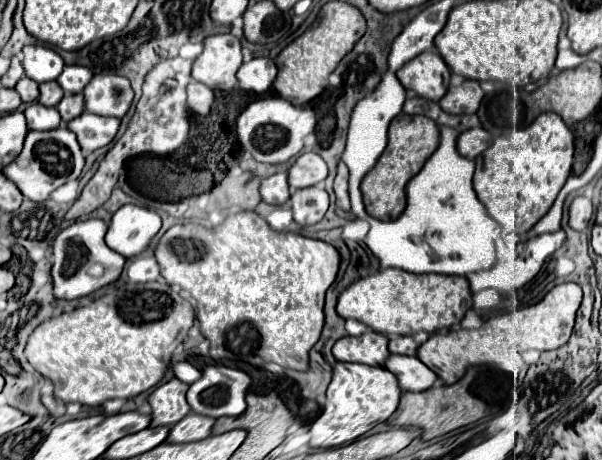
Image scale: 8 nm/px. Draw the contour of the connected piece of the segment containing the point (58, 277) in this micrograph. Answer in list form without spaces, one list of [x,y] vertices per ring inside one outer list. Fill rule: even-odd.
[[[86,219],[76,221],[70,227],[66,227],[56,239],[54,239],[54,265],[52,265],[52,281],[54,281],[54,297],[56,299],[80,299],[90,295],[92,291],[114,283],[124,267],[124,259],[106,247],[104,235],[106,235],[106,223],[100,219]],[[94,263],[104,265],[104,273],[100,277],[90,277],[88,267]]]

